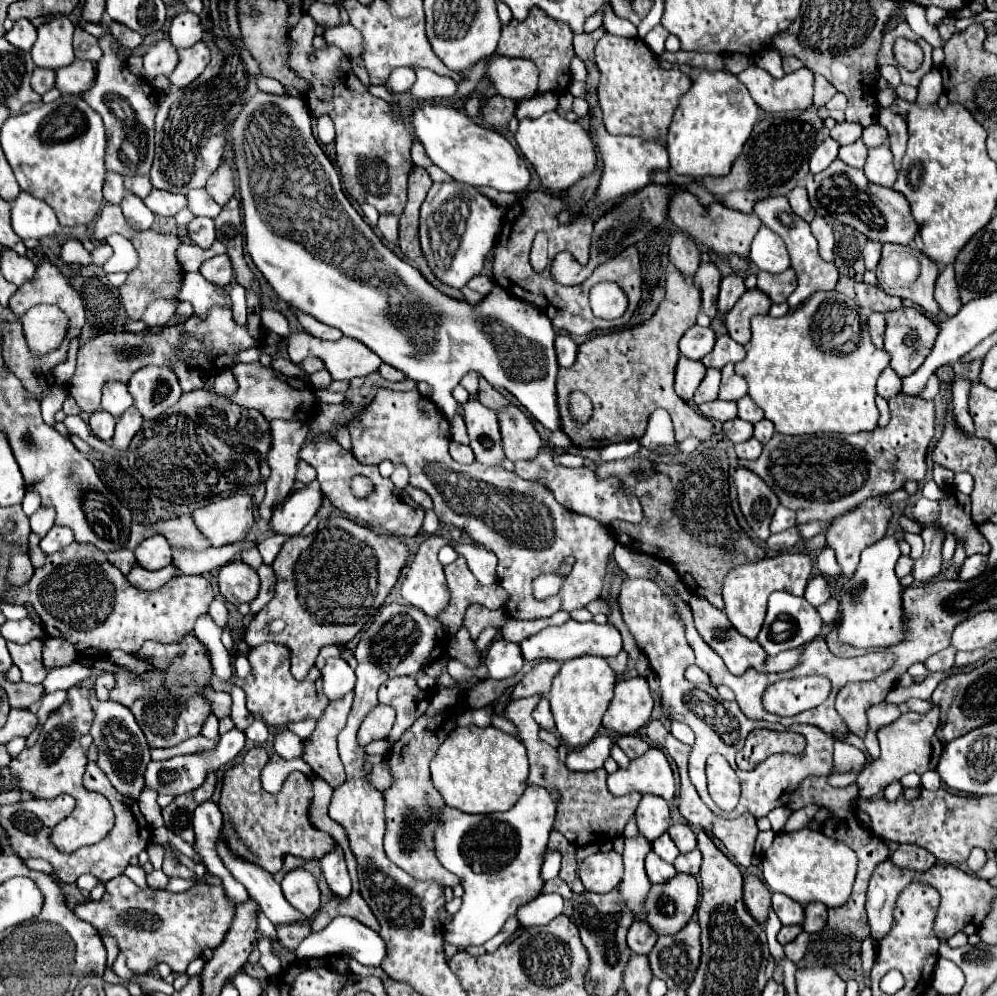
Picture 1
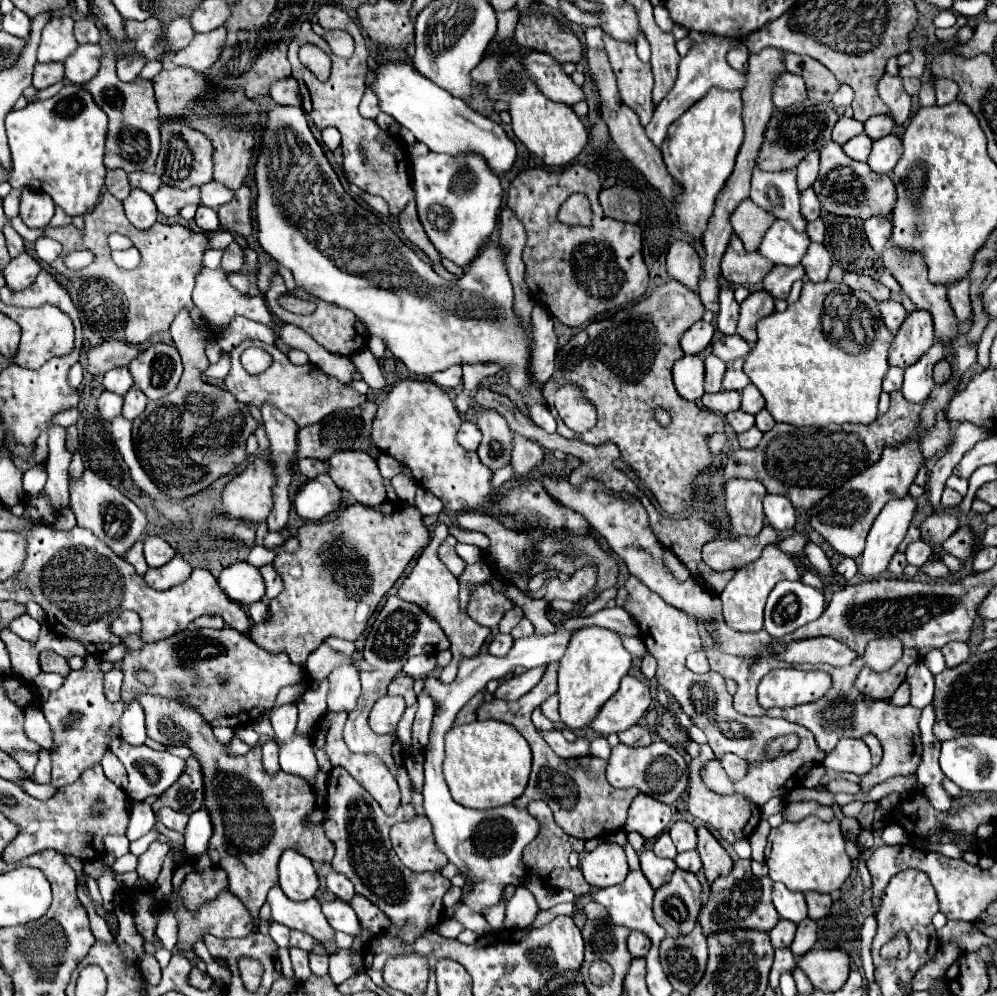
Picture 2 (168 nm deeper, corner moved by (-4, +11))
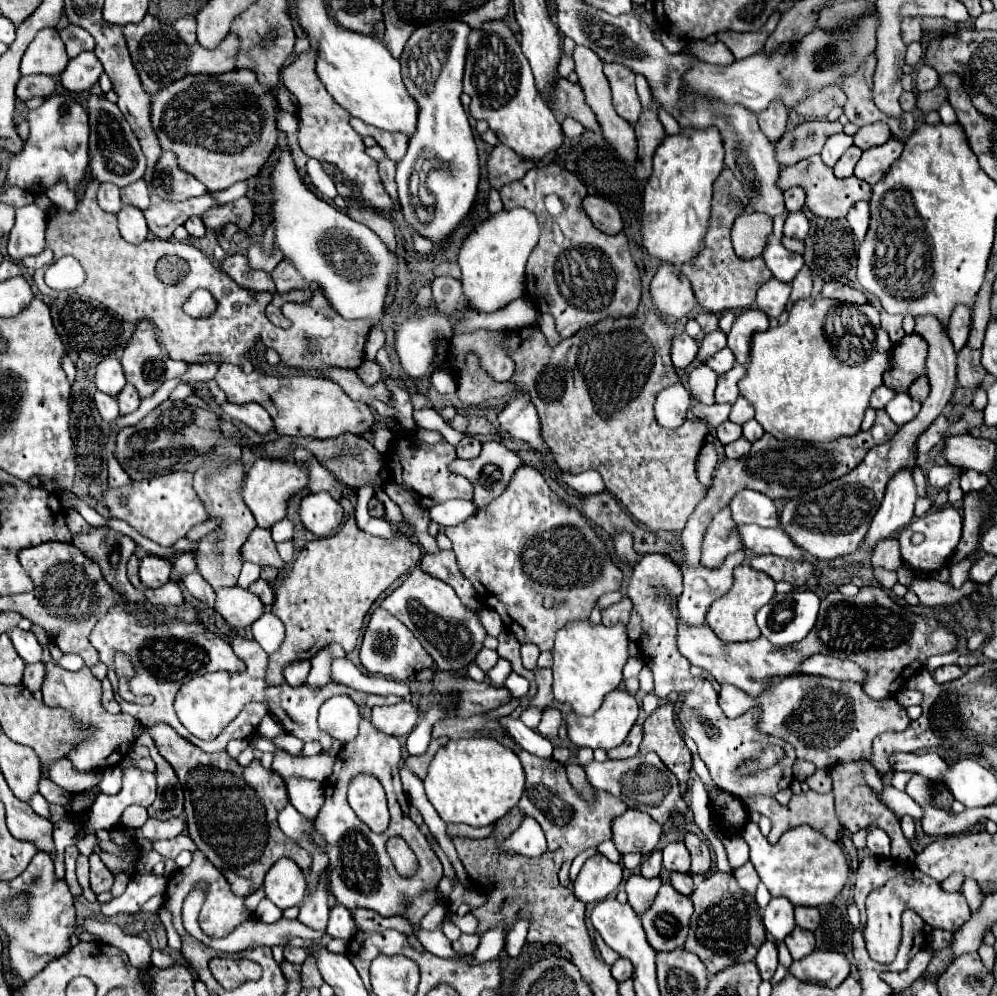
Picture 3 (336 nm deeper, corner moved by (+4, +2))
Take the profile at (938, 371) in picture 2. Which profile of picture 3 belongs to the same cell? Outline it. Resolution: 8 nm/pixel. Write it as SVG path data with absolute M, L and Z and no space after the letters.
M918 377L918 379L910 385L910 389L908 389L908 395L910 395L914 401L918 401L918 403L922 403L922 401L928 397L928 393L930 393L930 385L928 385L928 379L926 379L926 377Z

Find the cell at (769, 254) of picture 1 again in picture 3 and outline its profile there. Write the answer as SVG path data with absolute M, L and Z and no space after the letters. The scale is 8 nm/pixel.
M786 215L774 217L774 233L762 255L764 255L764 261L766 261L768 269L772 271L772 275L782 283L790 283L798 275L798 271L804 267L804 259L800 253L792 253L786 247L782 247L782 243L780 243L784 217Z

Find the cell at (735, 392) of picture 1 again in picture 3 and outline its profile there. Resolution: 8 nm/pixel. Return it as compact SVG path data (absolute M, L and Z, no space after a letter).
M734 365L728 373L718 377L716 387L716 403L734 403L738 399L738 381L746 375L744 365Z

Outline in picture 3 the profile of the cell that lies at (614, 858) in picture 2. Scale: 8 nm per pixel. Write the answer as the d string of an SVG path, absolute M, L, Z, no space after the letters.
M602 855L590 857L578 879L574 881L574 895L582 903L598 903L610 897L622 881L622 867L620 863L612 863Z

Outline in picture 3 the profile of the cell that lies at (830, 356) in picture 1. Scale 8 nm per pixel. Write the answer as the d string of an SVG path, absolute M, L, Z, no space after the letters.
M824 297L802 299L792 307L784 325L754 335L748 373L740 381L740 395L754 405L756 421L776 439L818 443L842 435L856 435L872 391L882 385L882 373L890 369L892 347L888 333L880 327L878 309L870 303L850 305Z

